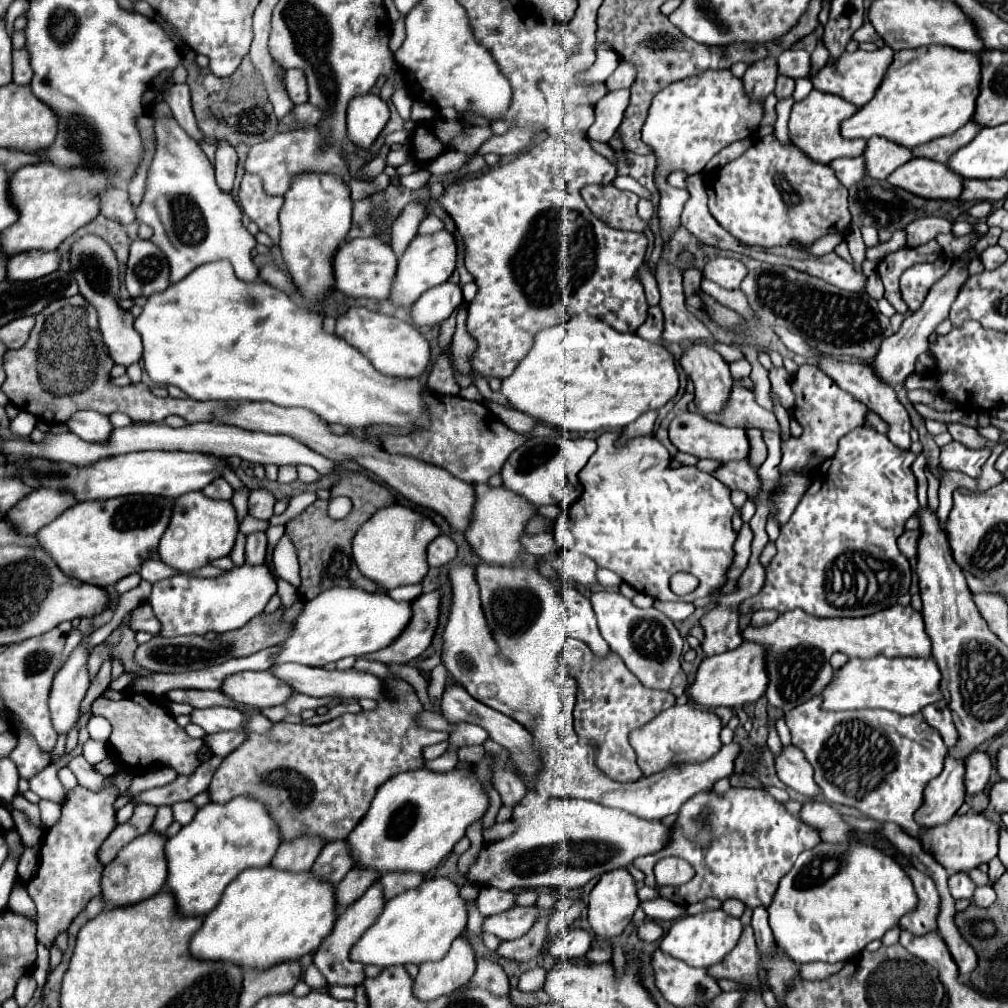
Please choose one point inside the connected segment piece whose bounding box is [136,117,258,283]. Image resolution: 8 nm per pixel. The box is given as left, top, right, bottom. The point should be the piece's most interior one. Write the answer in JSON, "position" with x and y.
{"position":[194,223]}

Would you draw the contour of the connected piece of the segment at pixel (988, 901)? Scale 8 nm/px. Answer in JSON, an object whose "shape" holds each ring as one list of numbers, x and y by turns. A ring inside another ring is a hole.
{"shape":[[992,885,976,887,976,893,974,893,974,905,978,905,978,907,990,907,994,901,996,901,996,893,994,893]]}

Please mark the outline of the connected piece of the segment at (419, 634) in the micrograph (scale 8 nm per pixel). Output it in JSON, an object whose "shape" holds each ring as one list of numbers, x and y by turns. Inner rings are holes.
{"shape":[[440,591,422,593,414,603,412,621,406,627,406,631,386,649,366,655,366,659,374,659,380,663,408,663,432,643,434,631,438,627,438,615,440,615]]}

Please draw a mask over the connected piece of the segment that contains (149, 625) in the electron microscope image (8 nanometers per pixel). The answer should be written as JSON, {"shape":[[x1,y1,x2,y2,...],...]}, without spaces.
{"shape":[[148,601,140,603,140,605,130,613,128,627,134,629,134,631,148,631,148,633,152,633,152,635,158,635,158,633,160,633,160,623,158,623,158,619,154,617,152,607,150,607]]}

